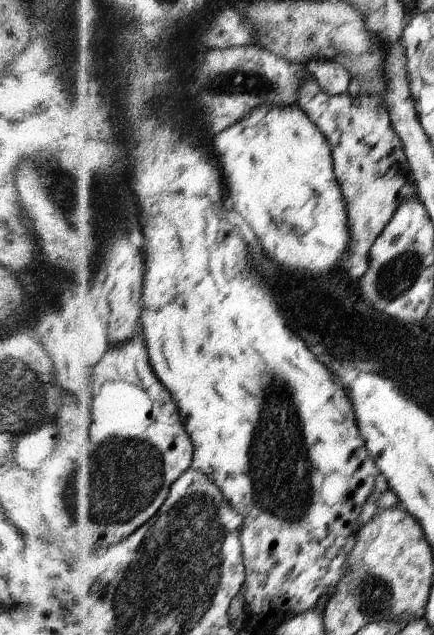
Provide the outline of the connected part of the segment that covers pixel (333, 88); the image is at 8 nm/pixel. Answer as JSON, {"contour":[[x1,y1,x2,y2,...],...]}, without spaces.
{"contour":[[312,58,306,63,309,71,318,78,321,86,329,94,338,95,347,92,350,82,350,72,338,62,332,60]]}

